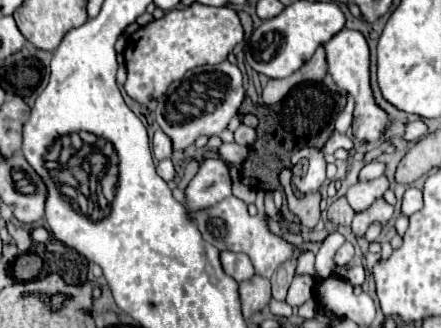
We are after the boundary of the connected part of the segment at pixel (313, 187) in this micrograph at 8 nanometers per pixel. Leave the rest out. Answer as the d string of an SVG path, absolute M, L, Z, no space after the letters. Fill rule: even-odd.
M305 147L293 155L293 183L301 193L319 191L325 183L325 159L319 149Z

